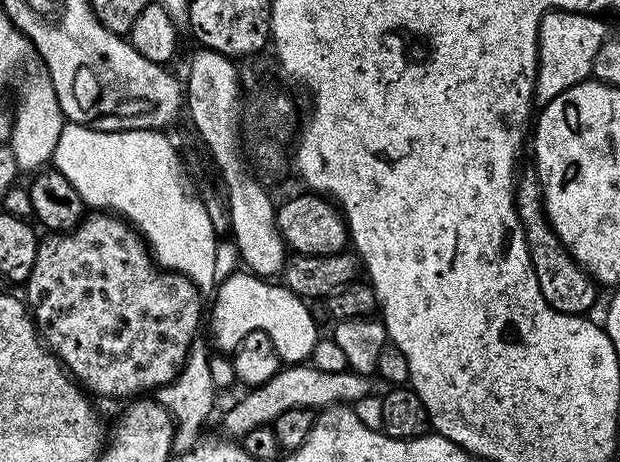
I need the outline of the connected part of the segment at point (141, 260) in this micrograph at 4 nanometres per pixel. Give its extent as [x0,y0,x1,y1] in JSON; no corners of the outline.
[23,210,203,400]

